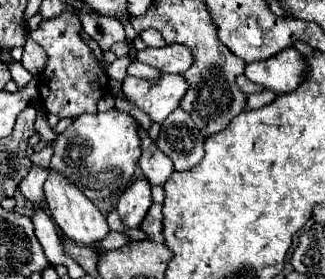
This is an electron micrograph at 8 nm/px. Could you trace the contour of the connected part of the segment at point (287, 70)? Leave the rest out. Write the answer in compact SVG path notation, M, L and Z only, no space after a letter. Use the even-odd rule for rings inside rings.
M294 47L280 51L272 59L250 63L246 65L244 71L244 75L250 81L266 89L274 89L278 95L294 91L300 83L304 83L306 73L308 73L308 65Z

